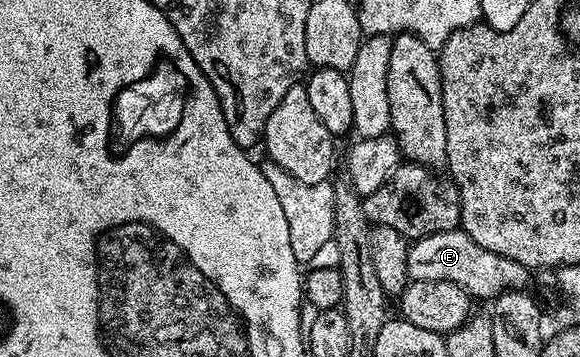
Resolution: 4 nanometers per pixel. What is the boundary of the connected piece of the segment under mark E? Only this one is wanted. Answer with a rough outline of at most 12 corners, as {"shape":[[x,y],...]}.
{"shape":[[462,228],[408,245],[412,282],[452,282],[472,299],[522,290],[529,271]]}

